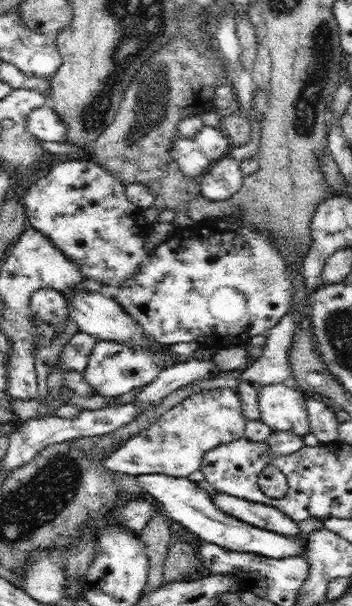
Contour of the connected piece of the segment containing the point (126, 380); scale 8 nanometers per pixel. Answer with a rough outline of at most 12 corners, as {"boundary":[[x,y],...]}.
{"boundary":[[99,340],[84,371],[94,395],[152,383],[166,358]]}

